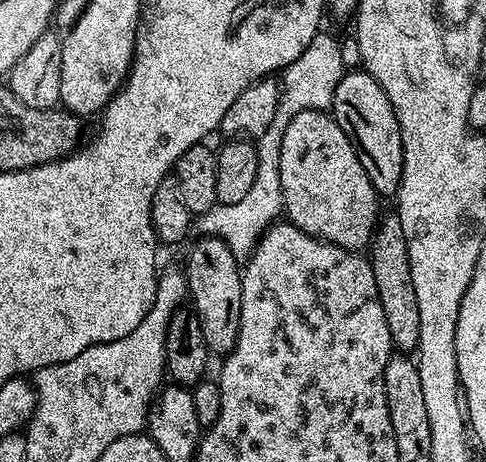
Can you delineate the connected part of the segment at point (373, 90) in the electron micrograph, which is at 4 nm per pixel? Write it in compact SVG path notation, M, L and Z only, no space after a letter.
M364 69L350 70L342 74L339 88L335 88L331 113L339 128L347 132L347 140L351 140L355 156L359 156L359 164L363 164L363 172L367 172L367 180L371 180L378 195L396 195L403 176L403 140L387 92Z

